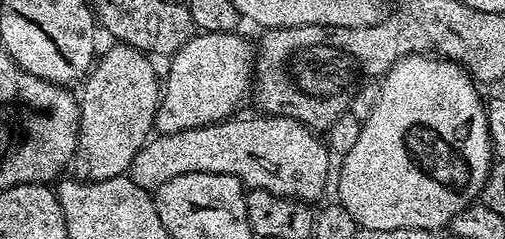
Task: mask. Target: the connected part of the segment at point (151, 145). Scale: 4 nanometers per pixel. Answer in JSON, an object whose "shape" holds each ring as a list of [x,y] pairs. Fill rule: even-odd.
{"shape":[[[257,115],[258,117],[235,116],[233,119],[217,121],[214,125],[196,127],[188,131],[163,133],[154,135],[143,145],[142,150],[132,159],[128,176],[141,189],[156,191],[164,183],[176,179],[180,175],[189,173],[219,173],[232,175],[237,181],[242,182],[247,190],[263,189],[272,191],[281,197],[295,197],[297,201],[313,202],[313,197],[318,197],[326,189],[326,176],[330,173],[330,160],[332,154],[327,142],[322,141],[315,130],[301,125],[291,117],[271,117]]]}

